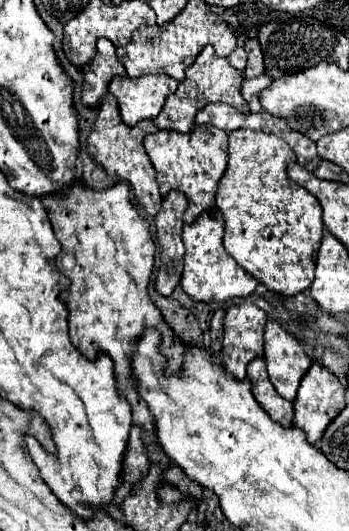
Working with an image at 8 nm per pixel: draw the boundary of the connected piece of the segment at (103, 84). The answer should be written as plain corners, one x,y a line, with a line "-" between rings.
109,39
97,41
97,55
89,63
83,83
83,105
97,107
107,93
107,87
115,75
125,75
125,67
115,55
115,45

